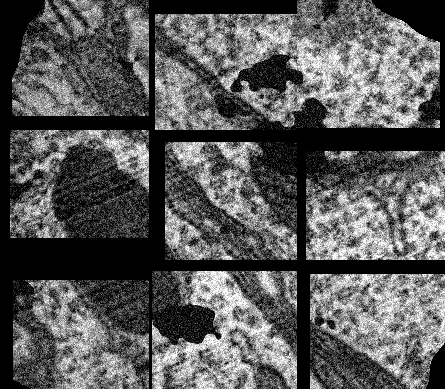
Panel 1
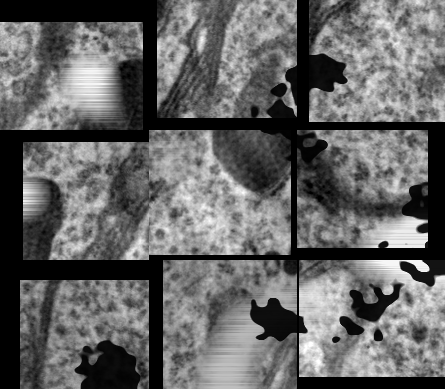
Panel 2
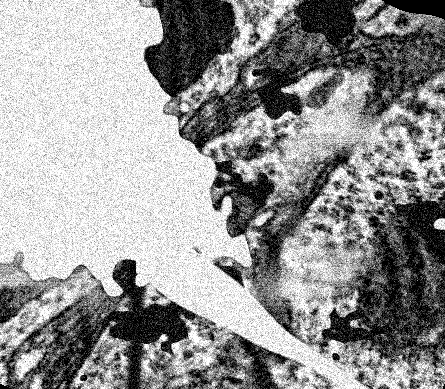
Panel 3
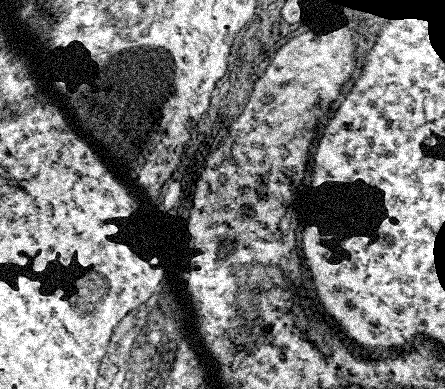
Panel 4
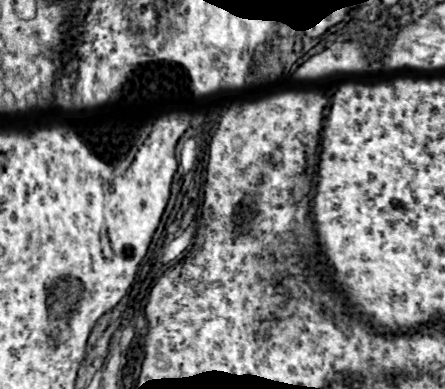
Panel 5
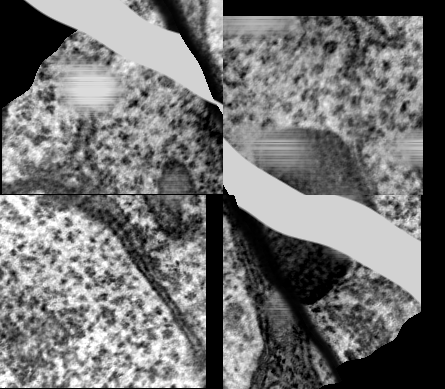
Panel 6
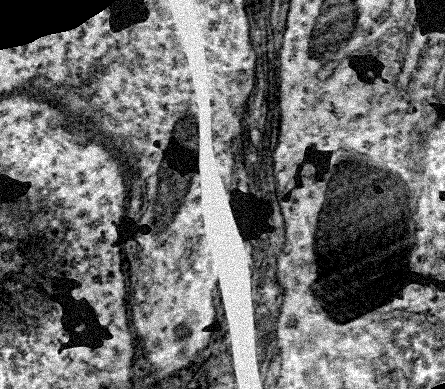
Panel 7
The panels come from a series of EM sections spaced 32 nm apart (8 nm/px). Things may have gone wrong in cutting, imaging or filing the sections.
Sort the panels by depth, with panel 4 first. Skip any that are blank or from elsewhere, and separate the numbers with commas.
4, 5, 2, 6, 1, 3, 7

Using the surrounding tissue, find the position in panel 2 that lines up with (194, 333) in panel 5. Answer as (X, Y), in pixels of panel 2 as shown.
(358, 84)

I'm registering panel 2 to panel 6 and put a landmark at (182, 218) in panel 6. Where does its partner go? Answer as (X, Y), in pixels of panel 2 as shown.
(256, 63)

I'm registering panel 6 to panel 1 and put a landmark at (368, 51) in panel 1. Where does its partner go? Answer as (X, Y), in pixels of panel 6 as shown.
(15, 270)

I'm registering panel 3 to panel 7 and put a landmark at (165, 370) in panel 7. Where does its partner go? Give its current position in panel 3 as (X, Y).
(362, 77)

